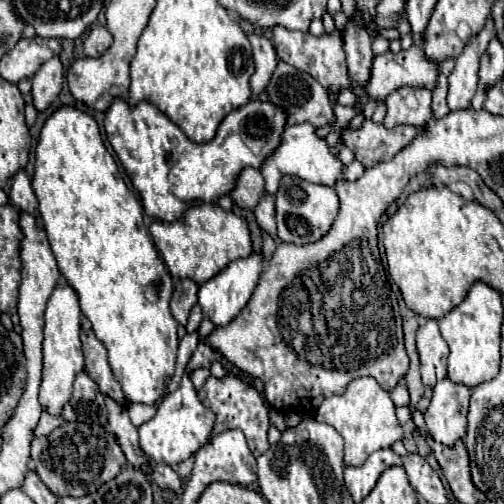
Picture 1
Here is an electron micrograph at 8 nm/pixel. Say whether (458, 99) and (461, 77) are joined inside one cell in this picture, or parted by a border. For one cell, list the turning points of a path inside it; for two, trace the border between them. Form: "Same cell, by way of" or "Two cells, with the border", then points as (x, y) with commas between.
Same cell, by way of (458, 88)

